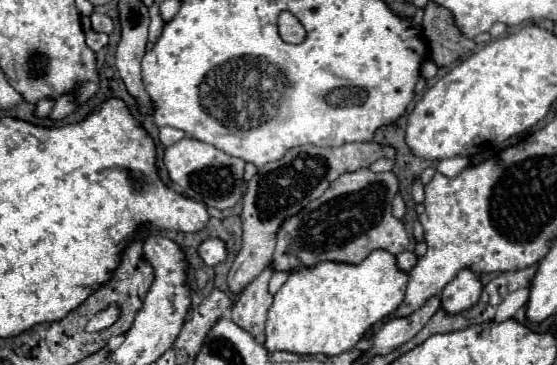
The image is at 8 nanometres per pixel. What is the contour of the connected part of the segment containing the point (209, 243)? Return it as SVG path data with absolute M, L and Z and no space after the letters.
M208 238L202 242L202 246L198 248L198 254L202 256L202 260L208 264L208 266L216 266L220 262L226 260L228 256L228 248L224 244L224 240L220 238Z

